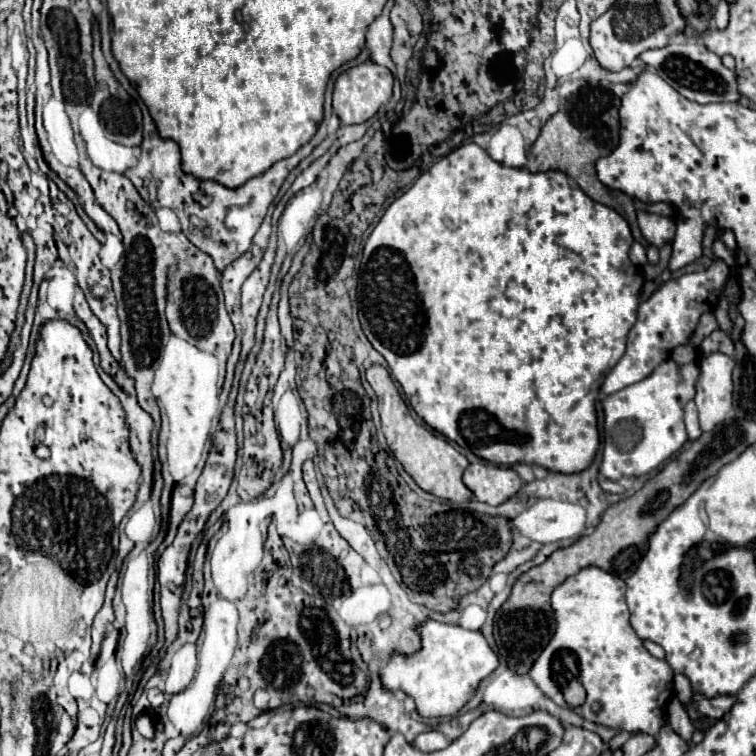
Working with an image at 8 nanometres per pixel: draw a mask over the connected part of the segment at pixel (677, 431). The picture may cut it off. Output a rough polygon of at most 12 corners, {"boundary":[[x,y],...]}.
{"boundary":[[697,363],[603,401],[601,475],[647,475],[687,443]]}

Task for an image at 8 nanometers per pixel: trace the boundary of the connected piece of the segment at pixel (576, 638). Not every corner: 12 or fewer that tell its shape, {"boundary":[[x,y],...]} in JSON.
{"boundary":[[585,567],[551,595],[557,629],[529,677],[569,707],[553,659],[569,651],[573,711],[657,735],[673,669],[629,623],[625,581]]}

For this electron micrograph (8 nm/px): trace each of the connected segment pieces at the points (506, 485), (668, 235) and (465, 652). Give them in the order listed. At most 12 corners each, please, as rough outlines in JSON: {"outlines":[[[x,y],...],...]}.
{"outlines":[[[471,463],[463,483],[475,499],[505,503],[523,485],[517,471]],[[637,211],[645,240],[659,249],[672,242],[676,223]],[[425,621],[395,653],[383,687],[423,717],[451,717],[499,657],[481,631]]]}

